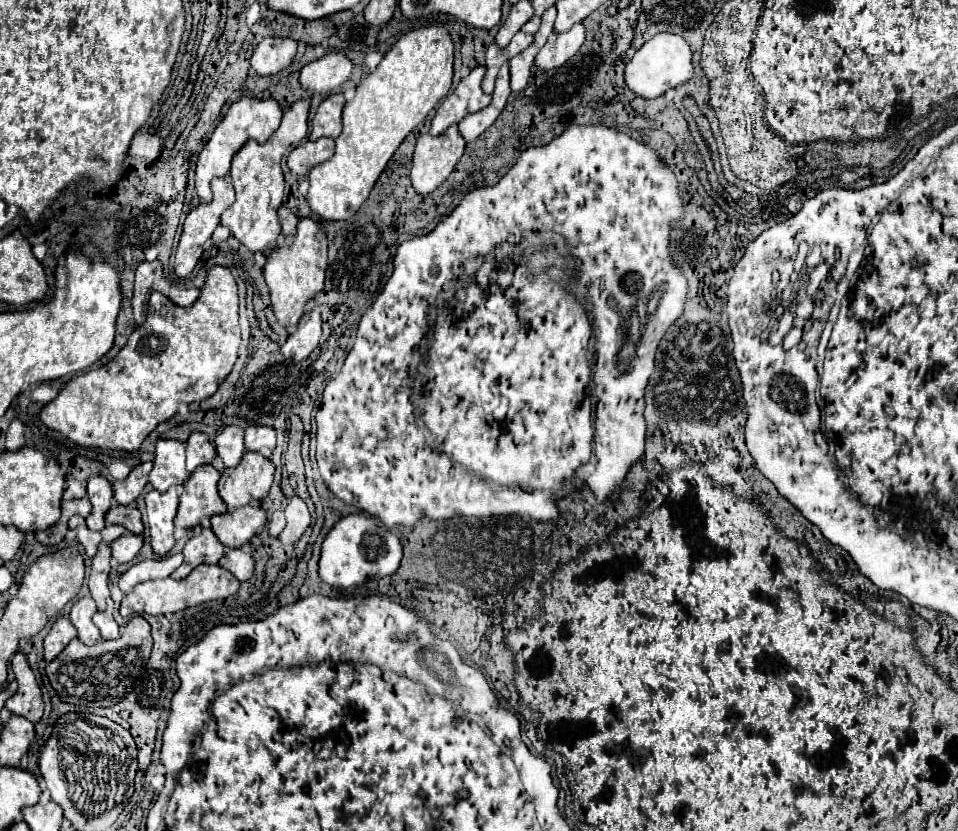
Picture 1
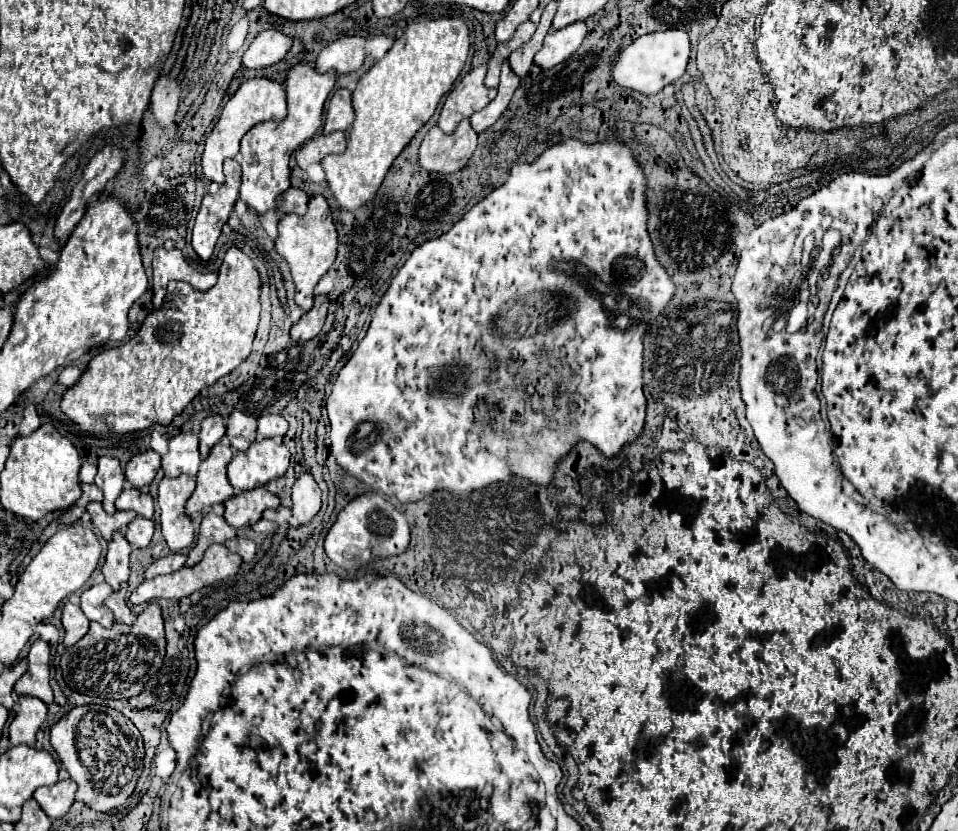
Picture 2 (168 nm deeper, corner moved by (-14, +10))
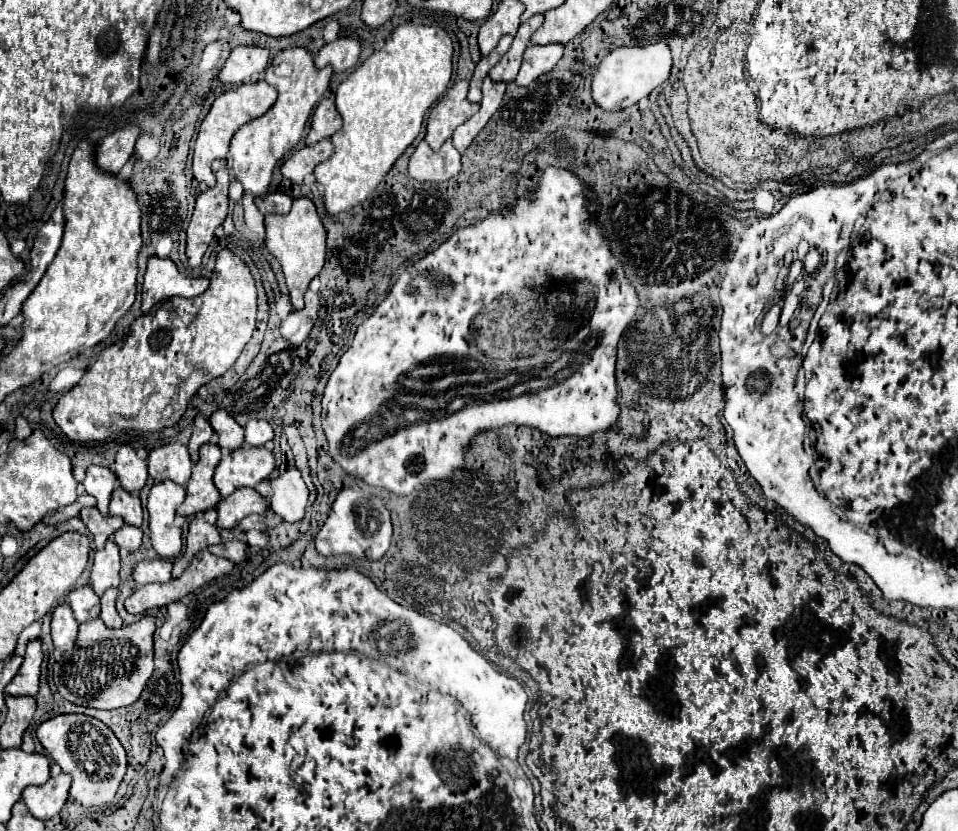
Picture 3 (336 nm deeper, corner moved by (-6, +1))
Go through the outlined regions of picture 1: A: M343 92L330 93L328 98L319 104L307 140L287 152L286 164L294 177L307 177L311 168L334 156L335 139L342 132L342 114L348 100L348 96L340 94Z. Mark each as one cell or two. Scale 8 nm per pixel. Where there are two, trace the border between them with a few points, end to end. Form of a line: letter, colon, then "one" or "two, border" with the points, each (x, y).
A: two, border (307, 139), (312, 140), (323, 136), (334, 139)

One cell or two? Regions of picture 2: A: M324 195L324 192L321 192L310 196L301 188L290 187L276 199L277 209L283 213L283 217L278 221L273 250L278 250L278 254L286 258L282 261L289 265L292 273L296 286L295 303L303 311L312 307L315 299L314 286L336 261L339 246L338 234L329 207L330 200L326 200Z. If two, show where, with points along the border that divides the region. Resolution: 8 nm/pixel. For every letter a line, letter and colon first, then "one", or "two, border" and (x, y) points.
A: two, border (310, 196), (307, 200), (306, 209), (302, 214), (298, 215), (289, 212), (283, 215)

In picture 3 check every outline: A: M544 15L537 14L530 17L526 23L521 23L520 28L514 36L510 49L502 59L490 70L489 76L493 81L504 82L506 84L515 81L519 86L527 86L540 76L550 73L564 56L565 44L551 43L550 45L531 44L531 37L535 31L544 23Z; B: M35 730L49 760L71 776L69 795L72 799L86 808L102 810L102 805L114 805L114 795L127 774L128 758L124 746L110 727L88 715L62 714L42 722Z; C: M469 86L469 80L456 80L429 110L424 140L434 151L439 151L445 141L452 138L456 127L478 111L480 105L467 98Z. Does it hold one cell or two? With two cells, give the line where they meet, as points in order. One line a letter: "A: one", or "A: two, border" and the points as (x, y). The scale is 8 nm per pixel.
A: two, border (531, 44), (523, 52), (515, 80)
B: one
C: one

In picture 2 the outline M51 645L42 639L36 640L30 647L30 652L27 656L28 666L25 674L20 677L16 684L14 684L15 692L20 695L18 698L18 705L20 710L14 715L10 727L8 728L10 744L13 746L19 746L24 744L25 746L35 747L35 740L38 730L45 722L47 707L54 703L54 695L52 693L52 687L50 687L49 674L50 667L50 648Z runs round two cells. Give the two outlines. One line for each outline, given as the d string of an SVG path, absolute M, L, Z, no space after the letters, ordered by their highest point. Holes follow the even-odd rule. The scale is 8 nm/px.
M42 639L36 640L30 647L27 656L28 666L25 674L14 684L18 695L36 696L41 698L47 706L54 703L52 687L50 687L49 674L51 645Z
M20 695L19 697L20 710L15 713L8 728L10 744L12 747L19 744L35 747L36 735L47 718L48 706L36 696Z

